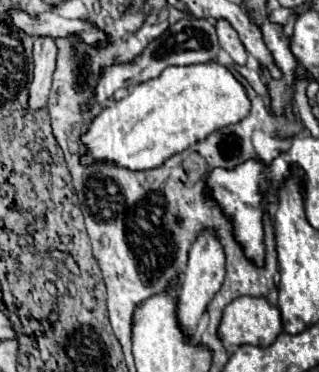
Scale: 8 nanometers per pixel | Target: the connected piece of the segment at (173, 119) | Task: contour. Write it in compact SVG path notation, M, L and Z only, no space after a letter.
M206 61L186 67L166 67L160 77L136 85L124 99L110 103L92 119L88 131L80 137L82 145L86 147L84 155L80 155L80 163L94 165L108 161L130 171L158 169L172 155L190 149L194 143L206 139L210 133L240 123L250 113L250 107L252 103L248 99L246 87L232 75L230 69L226 69L218 61Z

